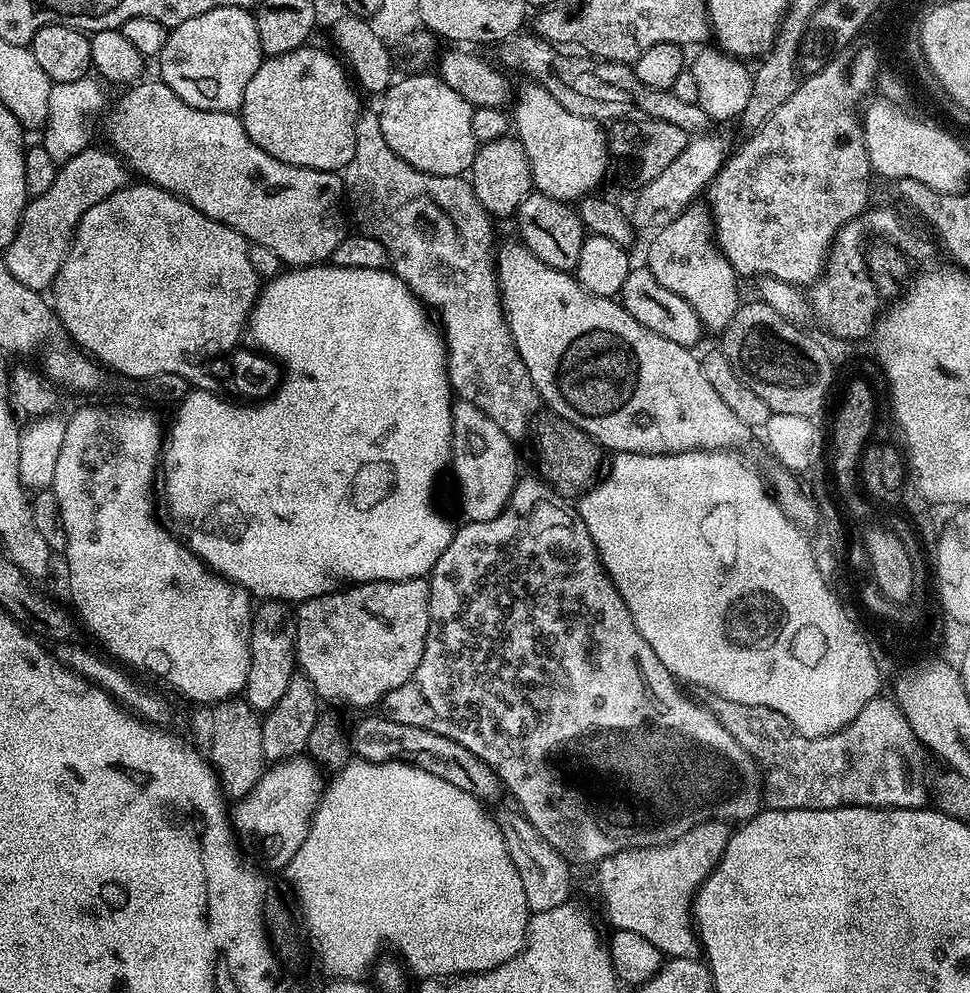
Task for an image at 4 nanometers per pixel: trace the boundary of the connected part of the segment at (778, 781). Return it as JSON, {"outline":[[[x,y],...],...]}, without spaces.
{"outline":[[[712,694],[707,697],[706,707],[709,712],[712,712],[716,716],[716,721],[720,723],[726,731],[730,734],[730,738],[734,738],[734,742],[738,742],[738,746],[742,746],[742,750],[746,754],[752,756],[755,761],[759,775],[762,777],[762,800],[768,808],[922,808],[925,807],[927,798],[930,796],[930,788],[924,785],[924,776],[920,772],[908,772],[908,760],[915,758],[919,752],[922,752],[922,745],[917,740],[914,730],[910,726],[910,722],[905,718],[903,712],[900,710],[899,704],[895,699],[888,698],[883,700],[883,695],[878,694],[870,702],[866,702],[866,706],[862,706],[864,713],[860,716],[859,720],[856,720],[856,724],[853,724],[844,735],[841,736],[802,736],[795,731],[787,730],[783,732],[779,728],[781,725],[778,723],[778,717],[775,712],[768,711],[767,708],[762,706],[746,706],[744,701],[737,700],[735,698],[727,700],[721,696]]]}

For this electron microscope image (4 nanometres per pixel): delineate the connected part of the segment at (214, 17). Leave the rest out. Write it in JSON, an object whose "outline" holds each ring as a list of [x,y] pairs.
{"outline":[[[226,6],[206,10],[206,14],[198,14],[169,31],[166,46],[160,51],[158,57],[158,63],[160,63],[158,76],[163,83],[170,86],[170,90],[174,90],[174,94],[178,94],[178,98],[182,98],[182,102],[186,102],[190,106],[201,108],[203,112],[236,114],[239,113],[242,106],[246,85],[250,83],[250,78],[254,78],[261,59],[262,53],[255,15],[247,8]]]}

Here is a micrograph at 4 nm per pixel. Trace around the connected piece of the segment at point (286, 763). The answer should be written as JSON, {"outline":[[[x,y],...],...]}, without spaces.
{"outline":[[[304,754],[273,763],[265,767],[254,790],[244,799],[235,801],[231,809],[233,829],[241,837],[256,835],[257,842],[264,847],[265,858],[276,868],[288,865],[290,858],[298,854],[298,846],[306,842],[306,834],[326,787],[326,780],[320,775],[320,765]]]}

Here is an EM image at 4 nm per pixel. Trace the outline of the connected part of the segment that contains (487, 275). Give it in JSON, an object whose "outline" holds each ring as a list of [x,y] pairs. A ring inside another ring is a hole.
{"outline":[[[362,114],[358,118],[358,122],[356,123],[356,129],[354,130],[354,146],[356,149],[354,150],[354,158],[350,158],[350,162],[347,166],[345,166],[342,170],[342,179],[344,181],[344,191],[346,193],[347,203],[350,205],[350,216],[356,219],[356,224],[361,233],[363,235],[369,236],[370,238],[378,238],[378,242],[382,242],[382,246],[386,246],[386,250],[388,251],[388,262],[391,268],[391,271],[395,272],[396,277],[403,283],[407,288],[413,292],[420,301],[422,301],[425,305],[431,306],[433,304],[434,307],[440,308],[440,320],[439,323],[442,325],[442,335],[444,338],[444,342],[446,345],[446,351],[448,353],[448,383],[452,386],[452,391],[455,393],[457,397],[465,404],[473,404],[475,408],[478,410],[482,410],[486,415],[489,416],[491,420],[495,422],[504,433],[506,433],[511,440],[514,442],[520,442],[520,439],[523,438],[524,435],[529,435],[530,429],[533,427],[534,419],[532,420],[532,415],[535,414],[539,408],[542,408],[542,401],[540,399],[539,394],[536,392],[536,387],[534,386],[534,382],[530,378],[530,374],[526,370],[526,366],[522,362],[522,358],[518,354],[518,350],[516,349],[516,343],[514,342],[514,338],[512,337],[512,332],[508,328],[508,319],[504,316],[504,303],[500,301],[500,281],[497,279],[497,253],[493,250],[492,247],[496,244],[496,232],[492,229],[492,224],[494,224],[493,217],[488,215],[488,212],[482,206],[482,202],[478,202],[478,198],[474,194],[474,190],[472,189],[471,183],[464,176],[431,176],[430,174],[426,174],[422,170],[418,170],[414,166],[410,166],[407,164],[405,160],[402,158],[398,158],[398,154],[394,154],[394,150],[390,150],[390,146],[386,146],[386,138],[382,138],[382,126],[380,125],[379,115],[372,114],[372,116],[368,116],[368,114]]]}

